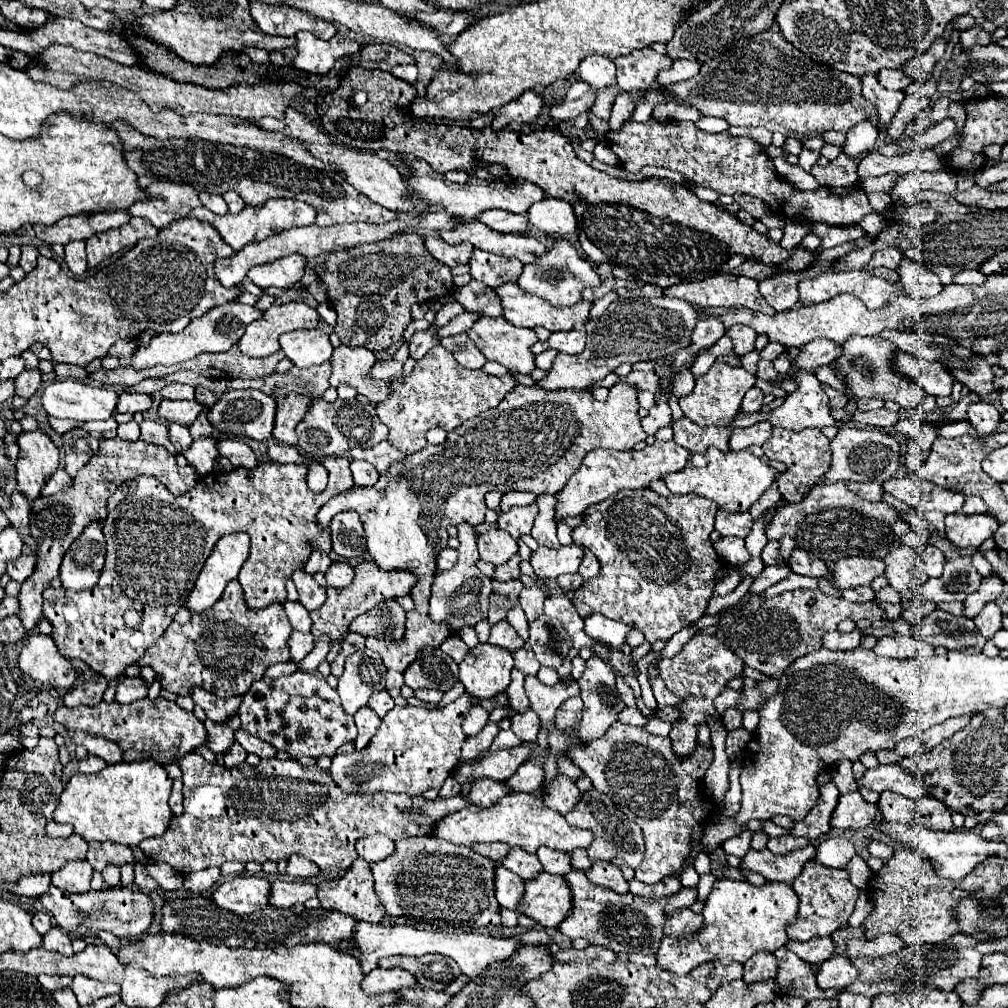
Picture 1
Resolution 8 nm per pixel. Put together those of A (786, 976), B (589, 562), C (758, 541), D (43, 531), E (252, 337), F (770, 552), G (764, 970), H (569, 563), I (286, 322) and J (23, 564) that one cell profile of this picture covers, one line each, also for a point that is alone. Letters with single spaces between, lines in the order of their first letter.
A
B
C
D
E I
F
G
H
J

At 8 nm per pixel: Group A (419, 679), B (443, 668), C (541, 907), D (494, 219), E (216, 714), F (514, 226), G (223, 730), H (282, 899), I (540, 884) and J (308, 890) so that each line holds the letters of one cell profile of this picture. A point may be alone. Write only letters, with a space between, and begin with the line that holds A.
A B
C I
D F
E
G
H J

